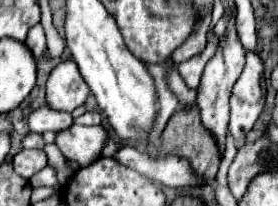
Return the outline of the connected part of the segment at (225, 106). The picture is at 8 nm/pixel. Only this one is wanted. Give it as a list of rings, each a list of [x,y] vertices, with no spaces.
[[[235,21],[229,23],[227,33],[221,37],[217,53],[213,55],[213,59],[207,63],[201,85],[197,89],[199,97],[197,97],[197,107],[201,111],[201,121],[203,127],[213,135],[213,139],[217,141],[217,147],[221,151],[221,155],[225,153],[225,141],[227,141],[227,127],[229,127],[229,97],[231,97],[231,89],[235,85],[235,81],[239,79],[241,71],[245,65],[245,49],[237,39],[235,33]]]

